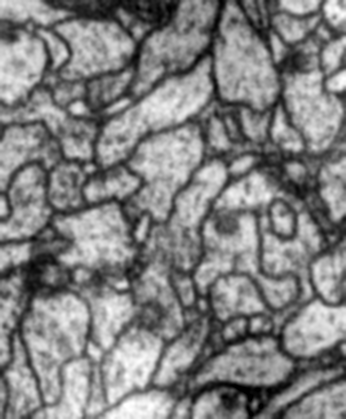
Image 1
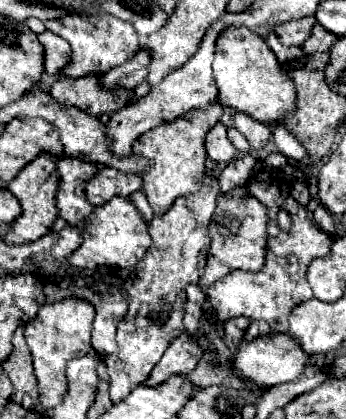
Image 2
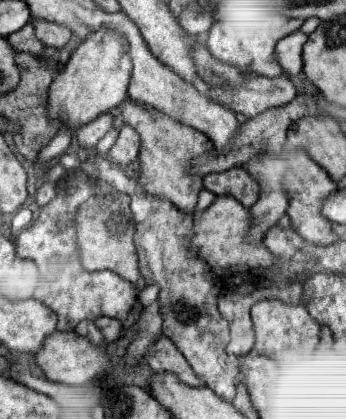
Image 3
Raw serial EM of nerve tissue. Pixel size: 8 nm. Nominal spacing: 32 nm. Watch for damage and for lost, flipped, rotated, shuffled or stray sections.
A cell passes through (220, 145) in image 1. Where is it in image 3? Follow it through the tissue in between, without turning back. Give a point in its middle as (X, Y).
(124, 152)

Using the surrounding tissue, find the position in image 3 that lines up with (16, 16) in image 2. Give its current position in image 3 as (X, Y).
(329, 16)

